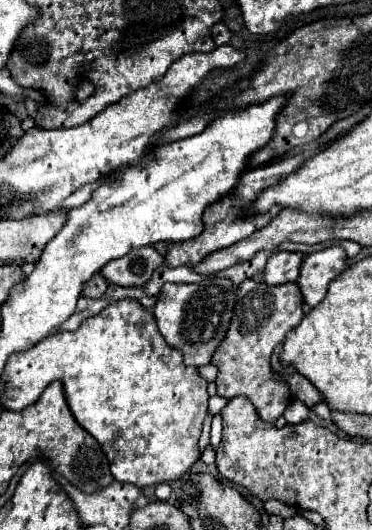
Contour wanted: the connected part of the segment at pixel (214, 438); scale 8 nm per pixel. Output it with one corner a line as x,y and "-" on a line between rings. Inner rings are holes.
216,414
211,423
211,431
210,431
210,443
213,445
216,450
221,442
222,437
222,419
220,414

